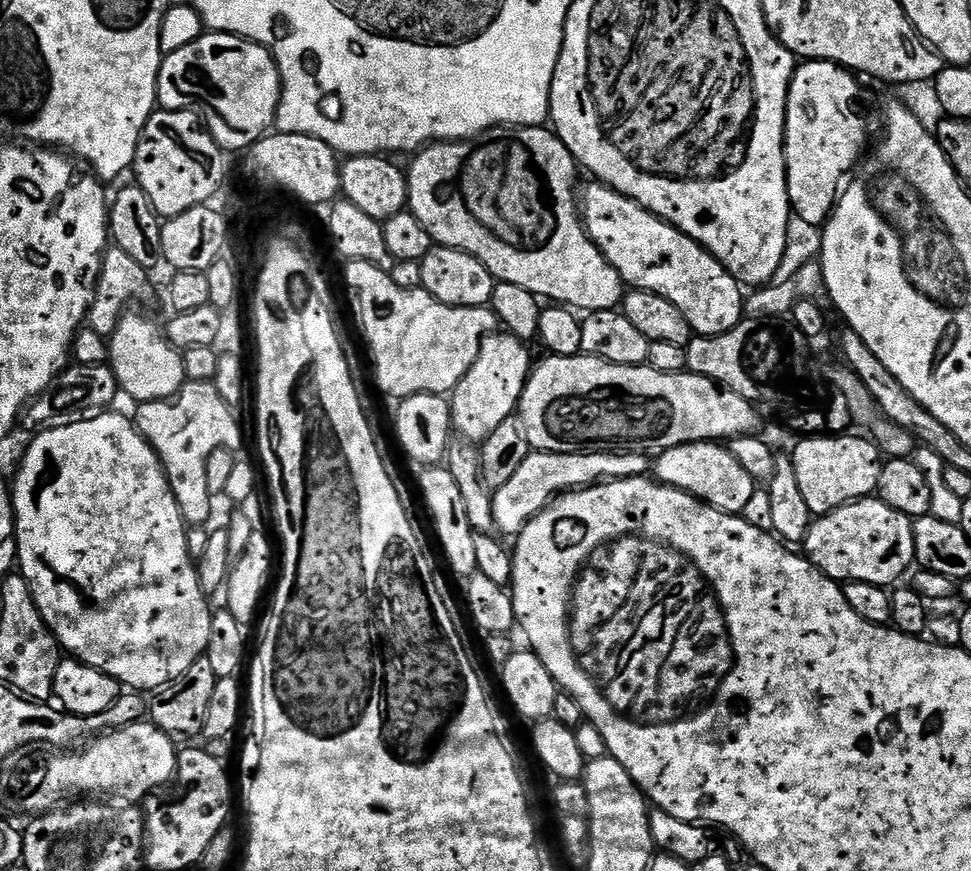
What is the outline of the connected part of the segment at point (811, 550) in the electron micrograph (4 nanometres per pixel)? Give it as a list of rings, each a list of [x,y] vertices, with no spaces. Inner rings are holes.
[[[878,498],[855,500],[853,504],[813,519],[802,552],[815,568],[837,582],[853,580],[892,586],[908,567],[916,564],[914,520]]]

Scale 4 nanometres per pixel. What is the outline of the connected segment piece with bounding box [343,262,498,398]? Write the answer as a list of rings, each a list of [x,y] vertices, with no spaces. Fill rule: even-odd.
[[[348,262],[343,267],[356,320],[372,351],[376,384],[388,396],[451,393],[474,366],[485,336],[497,331],[498,319],[491,307],[446,306],[421,287],[402,290],[389,273],[366,262]]]

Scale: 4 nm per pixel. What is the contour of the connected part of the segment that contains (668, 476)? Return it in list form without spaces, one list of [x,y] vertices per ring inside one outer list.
[[[720,442],[679,444],[667,448],[655,457],[654,476],[662,484],[688,492],[718,510],[733,514],[743,514],[746,502],[750,502],[758,491],[757,481],[742,470],[742,462],[738,462],[738,458],[734,458],[734,454]]]

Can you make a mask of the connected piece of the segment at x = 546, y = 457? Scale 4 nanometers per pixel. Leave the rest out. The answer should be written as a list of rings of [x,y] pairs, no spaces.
[[[531,451],[509,482],[493,491],[495,529],[509,538],[514,538],[552,500],[567,491],[591,487],[606,479],[645,476],[649,475],[651,470],[652,460],[647,453]]]

